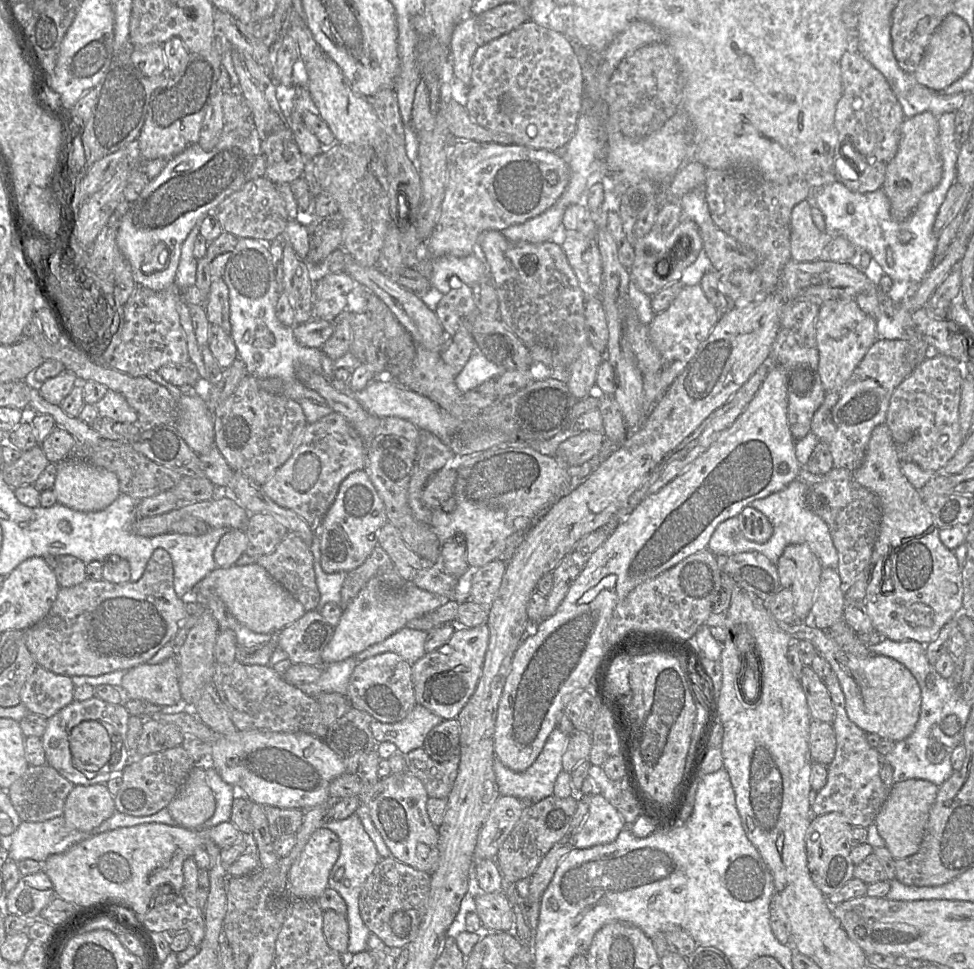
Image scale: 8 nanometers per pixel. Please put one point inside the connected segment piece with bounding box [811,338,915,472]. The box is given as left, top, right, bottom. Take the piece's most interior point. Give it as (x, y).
(844, 421)

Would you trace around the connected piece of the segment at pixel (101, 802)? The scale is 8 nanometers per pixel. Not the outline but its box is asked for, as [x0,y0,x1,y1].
[63,784,115,832]

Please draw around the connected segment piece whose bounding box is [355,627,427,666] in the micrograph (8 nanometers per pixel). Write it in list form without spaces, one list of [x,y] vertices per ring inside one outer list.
[[[404,627],[386,638],[384,641],[376,643],[363,650],[355,657],[357,663],[359,663],[378,654],[392,652],[401,656],[412,666],[426,654],[424,648],[426,638],[426,631]]]

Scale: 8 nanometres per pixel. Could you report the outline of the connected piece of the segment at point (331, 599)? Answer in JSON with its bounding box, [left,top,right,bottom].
[310,533,347,611]

